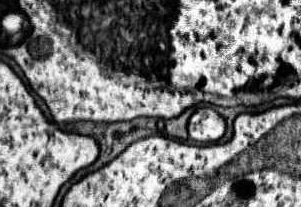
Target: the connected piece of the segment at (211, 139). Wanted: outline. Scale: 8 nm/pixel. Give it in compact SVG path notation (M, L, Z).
M208 106L196 108L188 124L190 140L198 144L214 144L224 136L224 132L226 132L226 120L216 110Z

